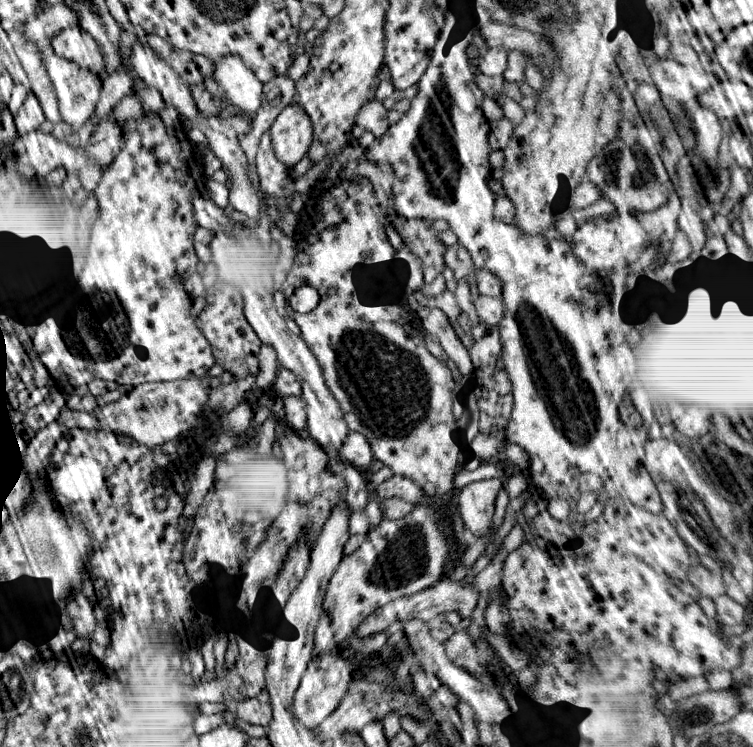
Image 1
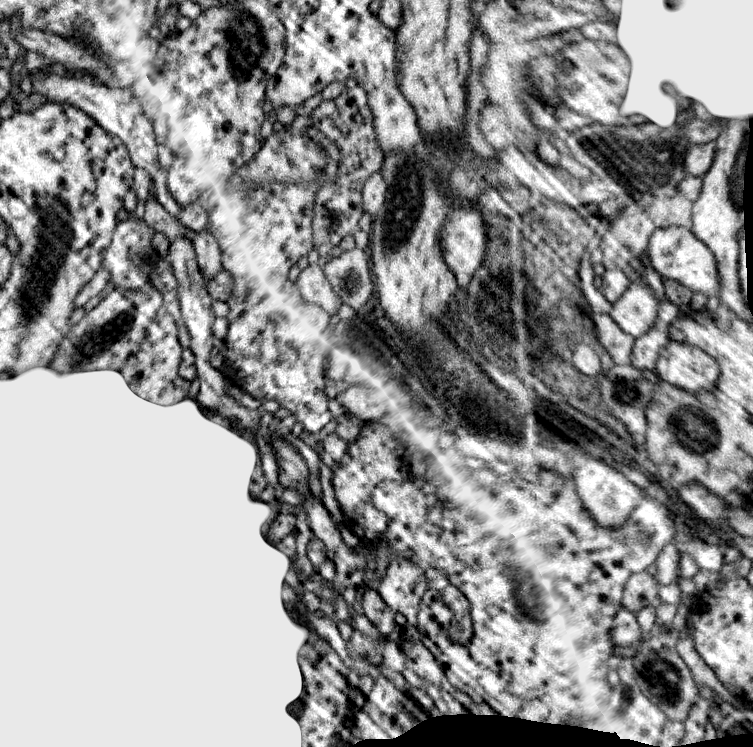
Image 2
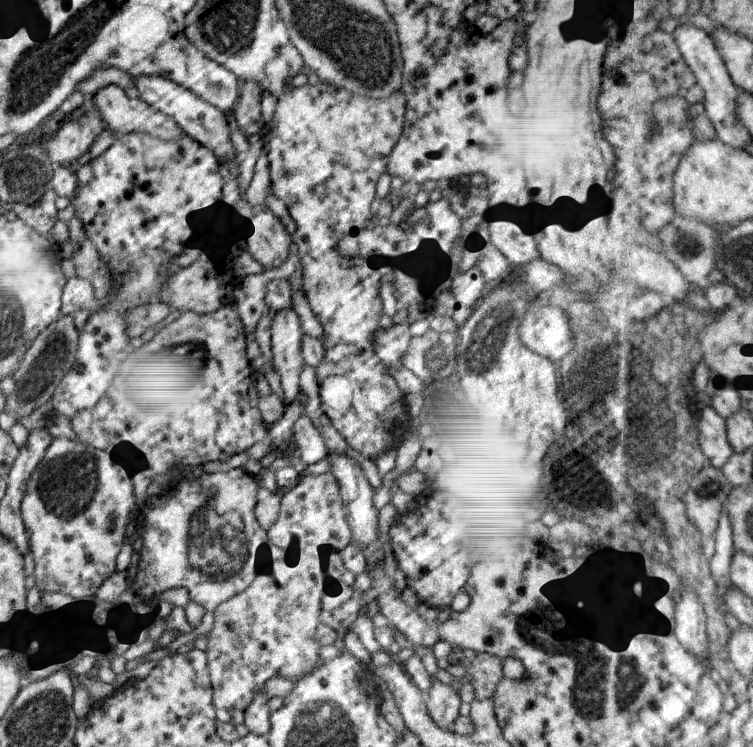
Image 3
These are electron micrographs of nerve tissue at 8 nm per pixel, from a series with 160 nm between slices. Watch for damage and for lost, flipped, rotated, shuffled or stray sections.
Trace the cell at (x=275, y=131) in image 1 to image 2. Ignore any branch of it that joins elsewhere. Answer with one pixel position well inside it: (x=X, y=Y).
(x=185, y=176)

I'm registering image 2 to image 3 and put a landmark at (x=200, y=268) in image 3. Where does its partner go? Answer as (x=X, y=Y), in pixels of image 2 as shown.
(x=118, y=237)

